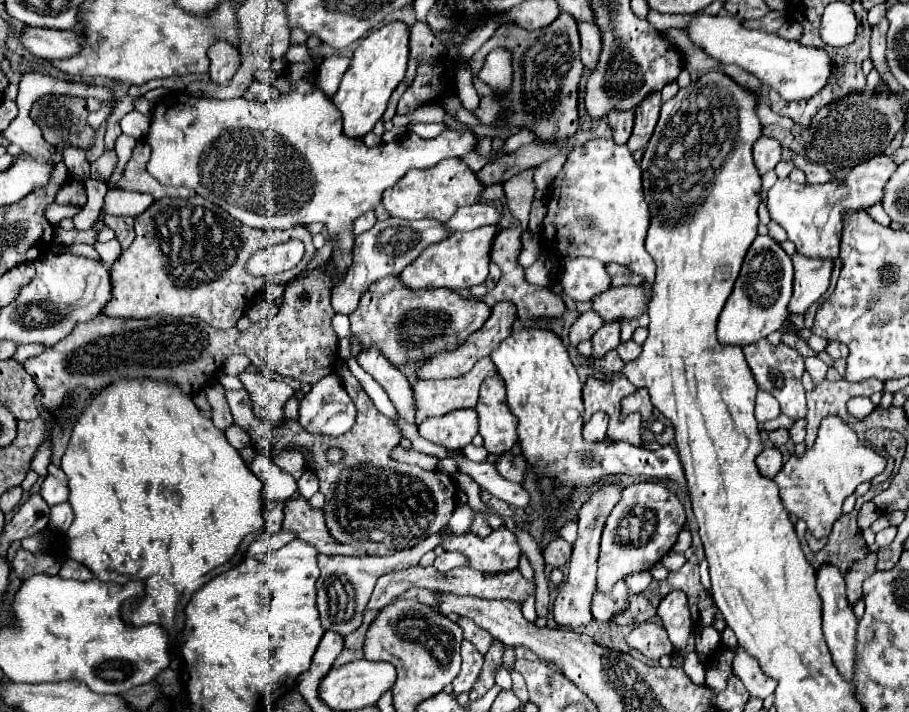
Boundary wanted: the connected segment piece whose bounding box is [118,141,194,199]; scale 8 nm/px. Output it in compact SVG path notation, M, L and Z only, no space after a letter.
M138 141L132 157L126 163L126 169L124 169L124 173L118 181L118 187L130 189L130 191L152 193L156 199L162 199L162 197L192 197L194 195L194 191L190 191L190 189L176 189L176 187L166 187L166 185L158 183L146 169L148 159L150 159L150 147L144 141Z

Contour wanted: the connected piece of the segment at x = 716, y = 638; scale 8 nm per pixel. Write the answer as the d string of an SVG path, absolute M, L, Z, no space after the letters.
M704 627L696 635L696 651L704 655L712 655L716 649L720 649L720 635L714 627Z

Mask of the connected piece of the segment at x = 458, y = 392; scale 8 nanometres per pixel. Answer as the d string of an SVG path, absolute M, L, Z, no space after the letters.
M490 357L480 359L472 371L468 371L462 377L456 379L442 379L442 381L418 381L414 385L414 397L416 397L416 423L422 423L428 417L438 417L438 415L446 415L448 411L454 409L466 409L466 407L476 407L478 397L480 397L480 387L484 383L484 379L498 375L494 361Z

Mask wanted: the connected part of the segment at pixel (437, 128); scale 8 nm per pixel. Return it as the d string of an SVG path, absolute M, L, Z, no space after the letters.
M414 123L414 125L410 127L410 131L414 131L416 135L420 135L420 137L424 137L424 139L438 137L444 129L446 129L444 123Z

